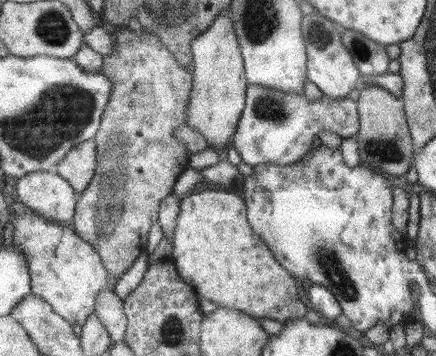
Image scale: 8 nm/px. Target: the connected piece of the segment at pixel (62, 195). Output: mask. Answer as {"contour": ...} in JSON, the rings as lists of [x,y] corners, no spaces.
{"contour":[[[37,171],[19,180],[18,200],[41,216],[73,226],[78,212],[79,194],[74,185],[59,173]]]}

